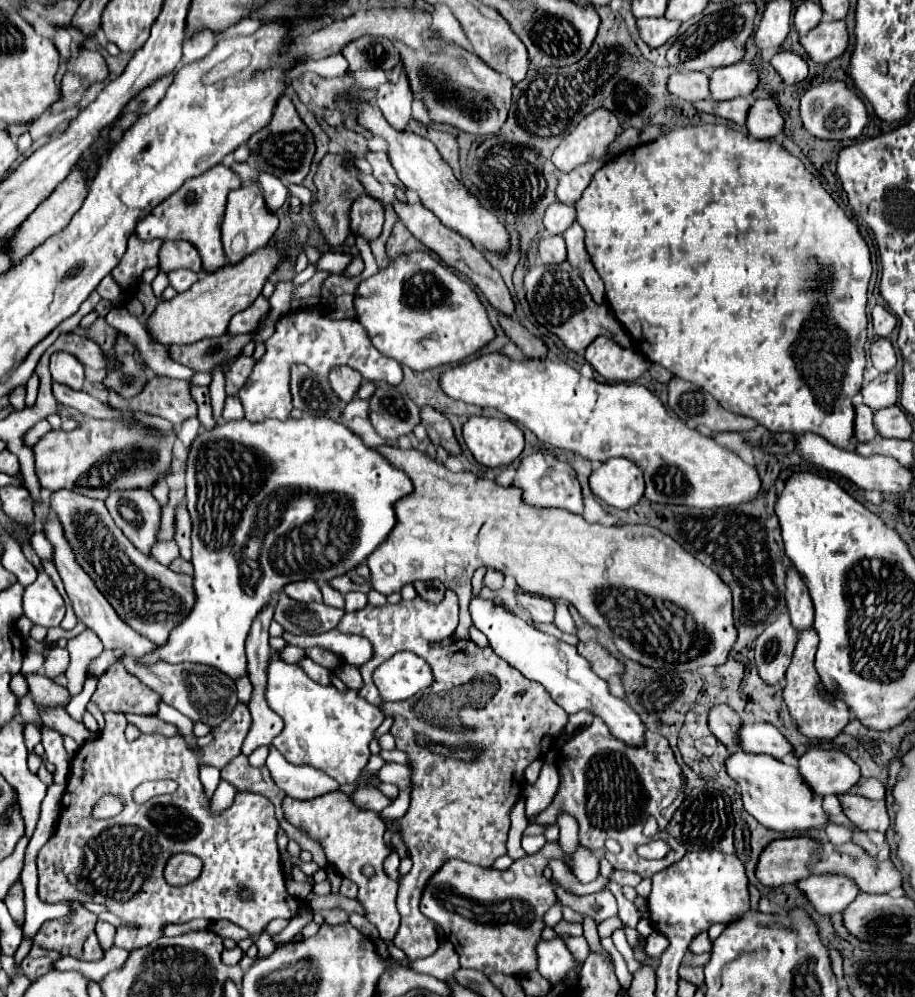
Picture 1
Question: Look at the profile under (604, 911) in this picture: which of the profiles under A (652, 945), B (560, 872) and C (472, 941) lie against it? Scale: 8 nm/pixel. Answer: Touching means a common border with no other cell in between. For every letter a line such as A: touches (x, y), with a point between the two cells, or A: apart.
A: apart
B: touches (576, 894)
C: touches (554, 891)

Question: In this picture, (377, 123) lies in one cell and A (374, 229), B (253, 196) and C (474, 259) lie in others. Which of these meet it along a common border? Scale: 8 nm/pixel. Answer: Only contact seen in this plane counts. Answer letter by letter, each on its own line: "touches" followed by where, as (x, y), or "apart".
A: apart
B: apart
C: touches (449, 227)

